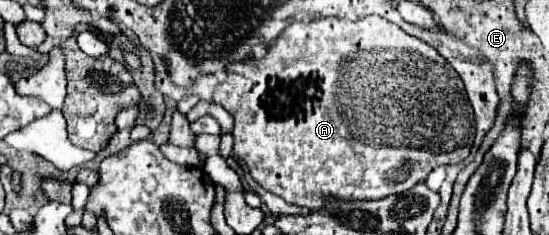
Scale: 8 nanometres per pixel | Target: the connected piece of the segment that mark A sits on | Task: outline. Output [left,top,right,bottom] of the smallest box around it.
[212,16,474,212]

